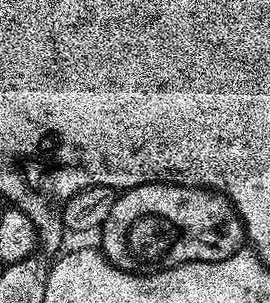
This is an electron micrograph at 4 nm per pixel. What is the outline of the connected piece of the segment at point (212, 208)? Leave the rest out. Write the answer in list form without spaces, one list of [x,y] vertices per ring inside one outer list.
[[[165,183],[135,185],[132,189],[122,190],[115,198],[113,211],[109,211],[109,219],[105,219],[101,236],[101,252],[107,262],[126,273],[140,275],[159,273],[163,269],[172,269],[194,261],[206,261],[212,255],[222,259],[233,255],[245,245],[243,221],[235,213],[228,197],[216,193],[214,189],[194,189]]]

